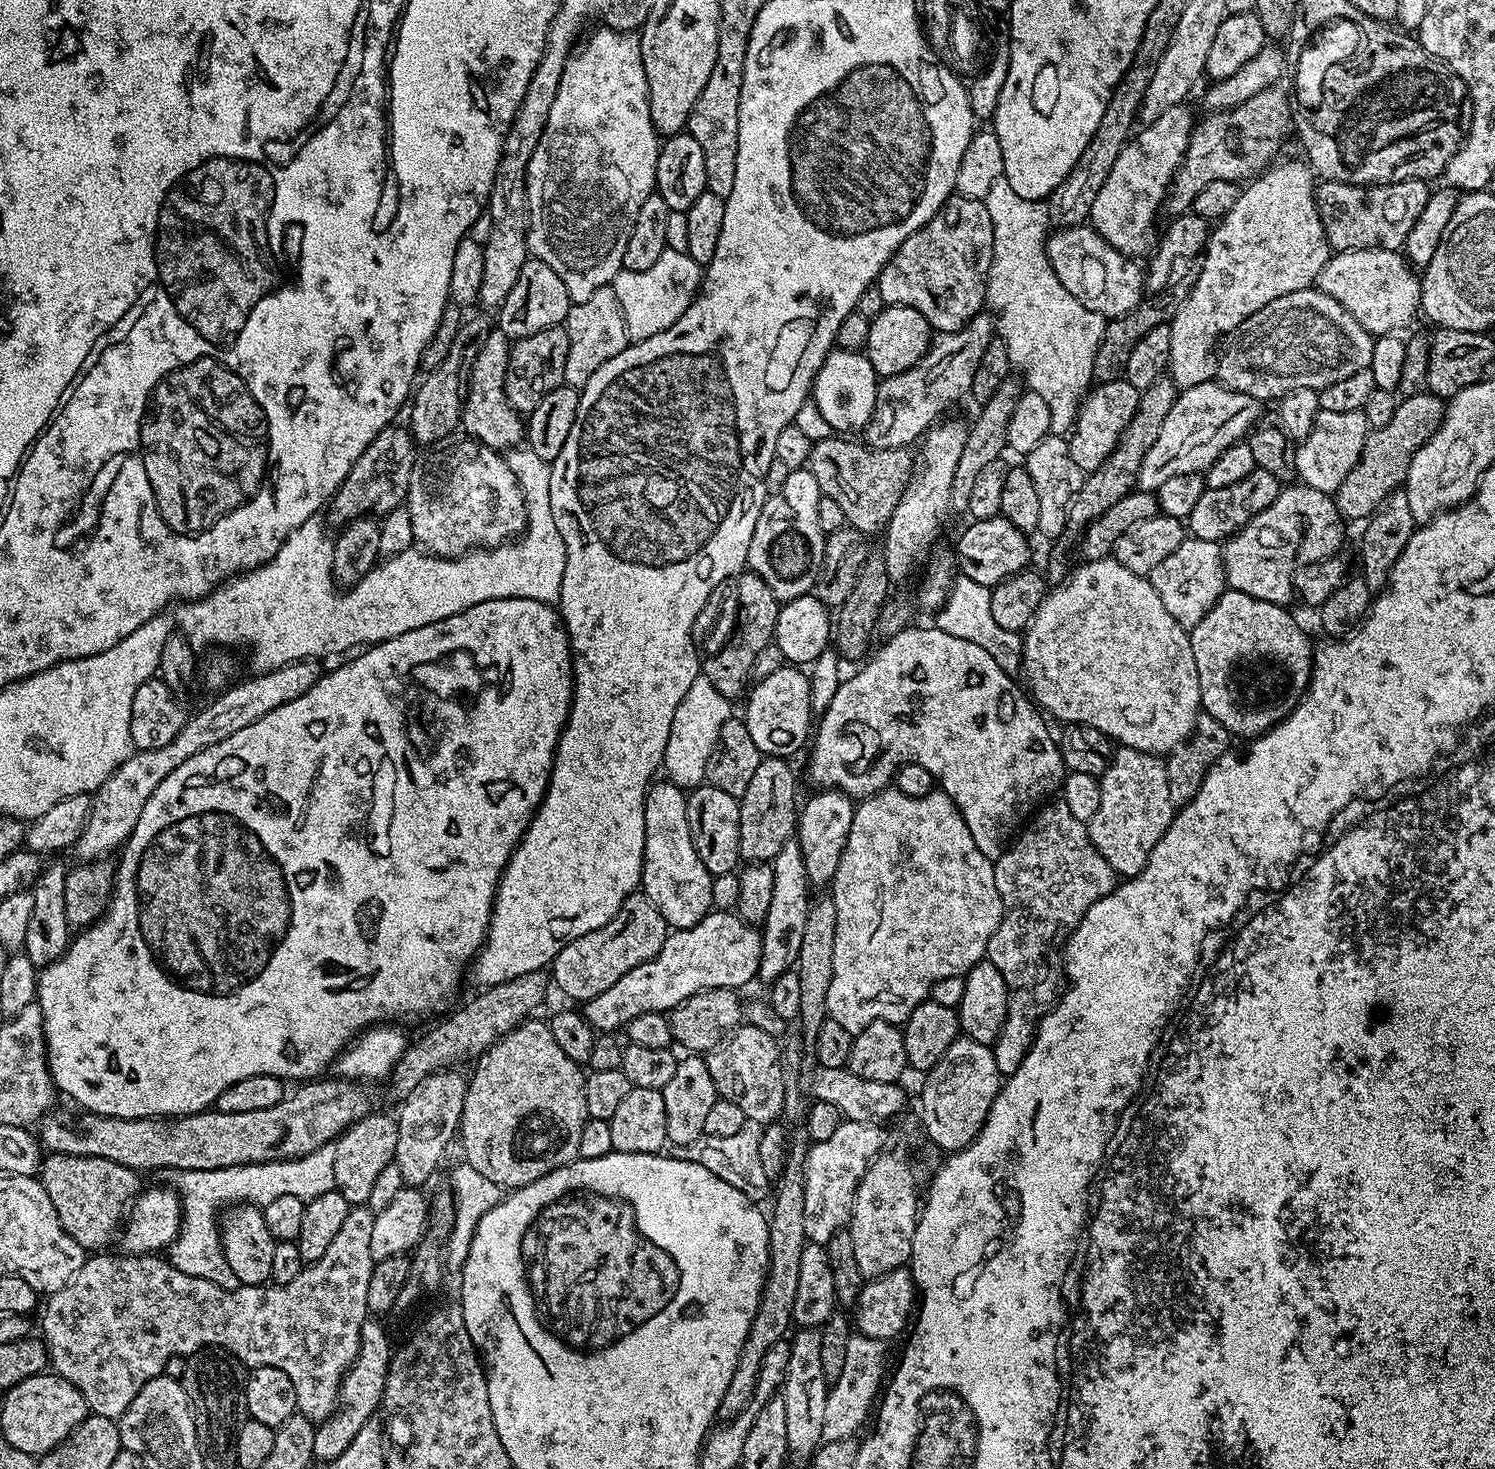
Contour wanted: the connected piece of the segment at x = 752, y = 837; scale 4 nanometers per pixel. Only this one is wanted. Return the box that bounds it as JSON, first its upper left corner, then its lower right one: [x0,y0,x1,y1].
[740,758,798,862]

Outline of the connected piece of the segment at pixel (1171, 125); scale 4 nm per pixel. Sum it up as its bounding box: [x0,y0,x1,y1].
[1090,106,1194,258]

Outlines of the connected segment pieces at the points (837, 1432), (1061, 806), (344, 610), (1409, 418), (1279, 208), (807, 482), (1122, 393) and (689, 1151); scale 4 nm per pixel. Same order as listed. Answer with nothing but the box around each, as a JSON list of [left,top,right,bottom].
[[824,1334,886,1440],[986,798,1118,1078],[288,450,566,660],[1334,390,1445,521],[1166,162,1330,389],[746,467,826,602],[1067,378,1141,474],[670,1122,770,1202]]

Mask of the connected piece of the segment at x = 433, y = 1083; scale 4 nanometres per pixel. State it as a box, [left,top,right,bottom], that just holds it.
[393,1075,464,1187]

